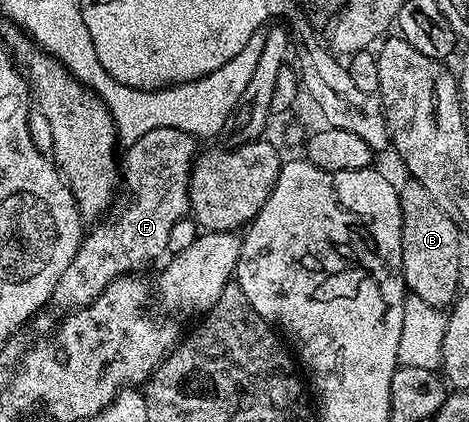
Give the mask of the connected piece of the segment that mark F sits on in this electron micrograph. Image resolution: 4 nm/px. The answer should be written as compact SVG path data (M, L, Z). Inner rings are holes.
M153 128L153 132L145 132L141 140L137 140L132 146L126 147L125 153L121 158L121 182L127 186L127 203L119 210L115 222L103 222L99 220L95 226L86 231L83 241L80 242L73 260L69 260L69 268L61 272L61 280L57 280L57 288L51 294L53 306L59 312L70 312L78 310L81 306L87 306L109 284L113 284L118 278L125 274L135 274L143 272L150 262L155 262L159 257L167 254L169 244L169 232L177 220L188 217L191 201L189 200L189 188L191 187L191 168L197 157L197 139L189 132L181 132L181 128Z

